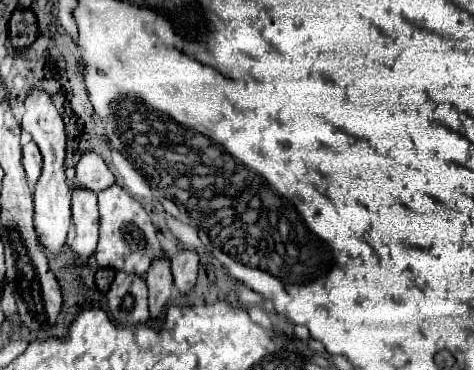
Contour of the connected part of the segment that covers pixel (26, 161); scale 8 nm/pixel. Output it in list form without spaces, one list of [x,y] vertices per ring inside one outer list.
[[[30,141],[30,143],[26,143],[22,147],[22,165],[26,169],[28,183],[34,185],[38,181],[38,177],[40,177],[40,171],[42,171],[42,155],[40,155],[34,141]]]

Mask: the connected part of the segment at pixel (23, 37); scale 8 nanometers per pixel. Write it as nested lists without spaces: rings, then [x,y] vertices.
[[[18,7],[10,19],[10,45],[16,51],[26,49],[28,45],[34,43],[38,37],[38,25],[36,25],[36,15],[30,9]]]

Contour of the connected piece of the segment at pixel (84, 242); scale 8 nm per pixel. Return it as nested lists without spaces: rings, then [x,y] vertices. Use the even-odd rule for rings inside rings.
[[[84,187],[72,189],[72,223],[76,237],[72,241],[72,249],[80,255],[82,261],[86,261],[94,251],[98,243],[98,203],[96,195],[92,191],[86,191]]]

